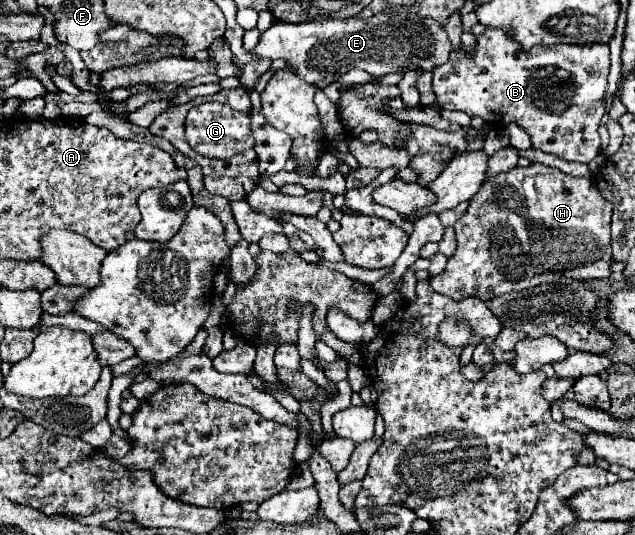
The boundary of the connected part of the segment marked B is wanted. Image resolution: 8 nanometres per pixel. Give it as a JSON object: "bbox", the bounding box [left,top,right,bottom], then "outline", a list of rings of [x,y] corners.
{"bbox":[433,29,609,163],"outline":[[[487,29],[485,51],[483,35],[479,35],[473,53],[465,53],[465,49],[453,51],[449,61],[433,71],[433,91],[437,95],[437,103],[443,109],[459,109],[467,115],[479,115],[485,123],[491,125],[507,125],[517,121],[529,133],[533,149],[551,153],[565,161],[589,163],[601,151],[597,127],[605,115],[603,95],[607,89],[607,75],[609,45],[549,45],[533,47],[531,51],[513,51],[513,39],[503,35],[503,29]]]}

